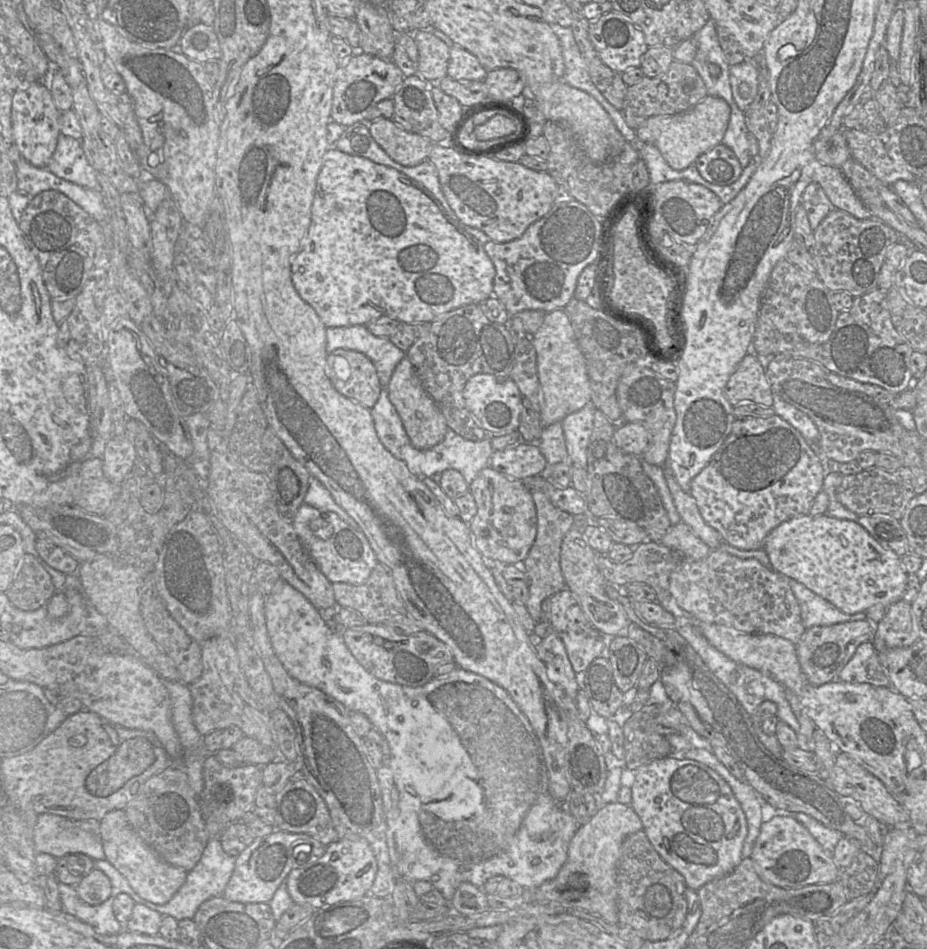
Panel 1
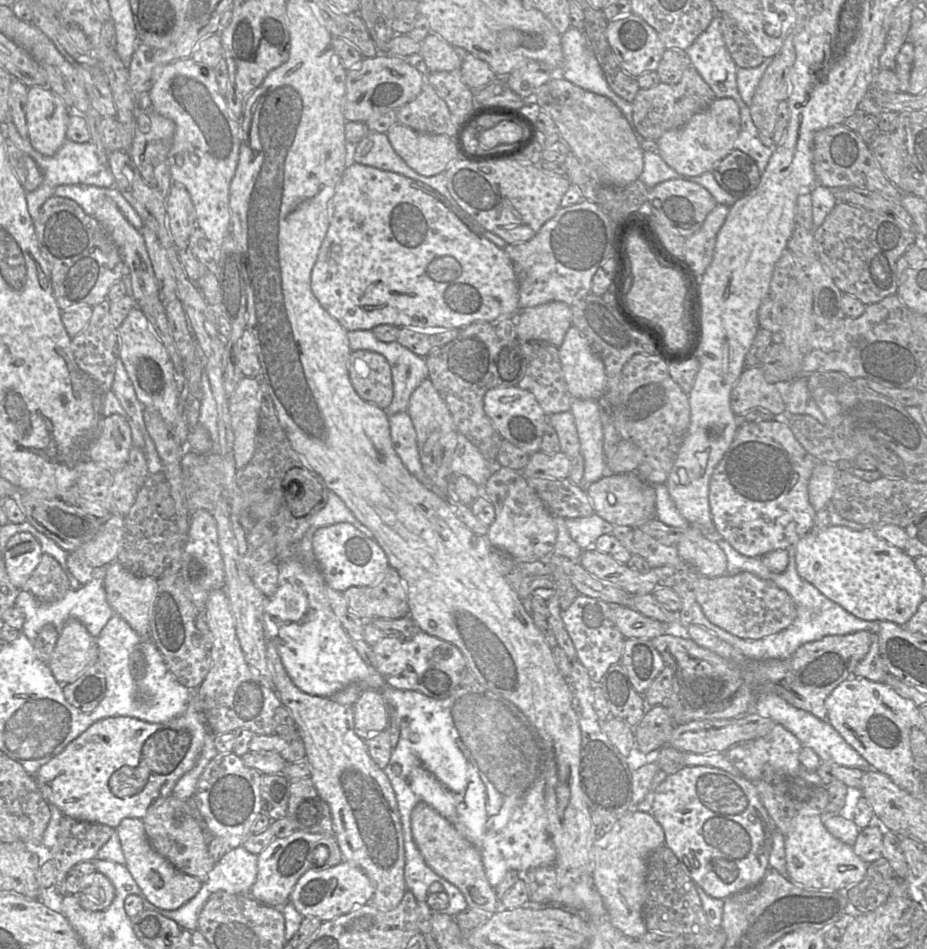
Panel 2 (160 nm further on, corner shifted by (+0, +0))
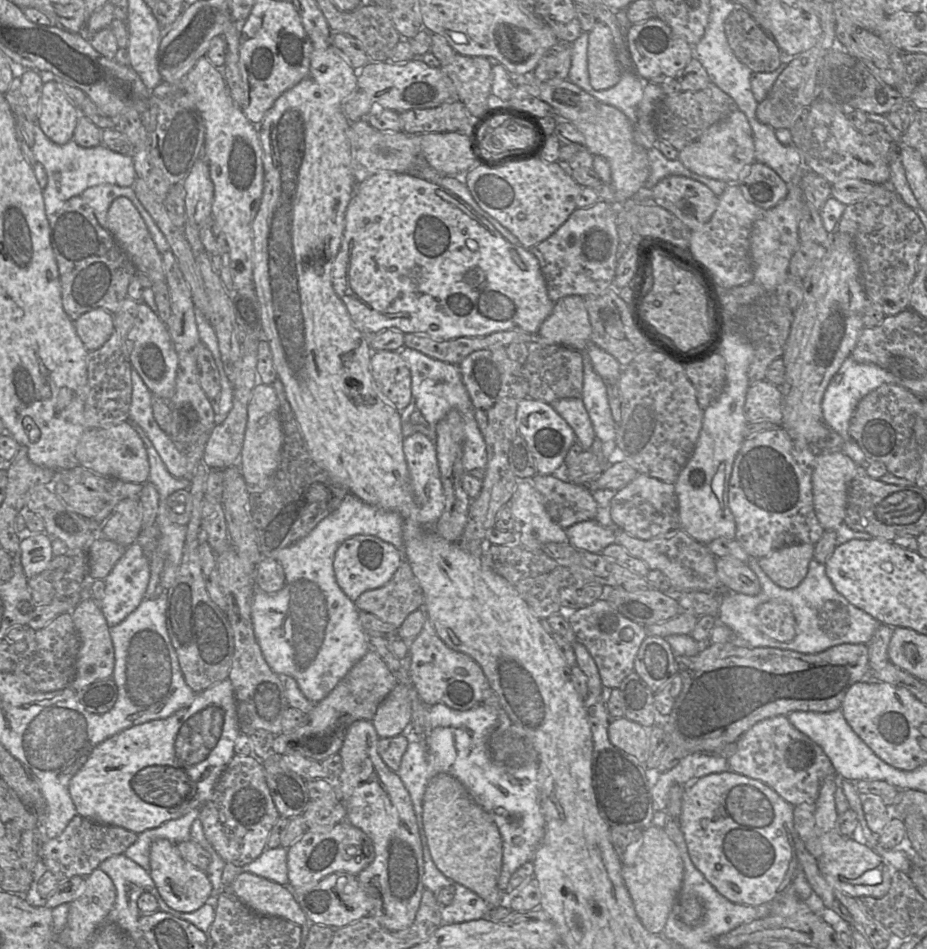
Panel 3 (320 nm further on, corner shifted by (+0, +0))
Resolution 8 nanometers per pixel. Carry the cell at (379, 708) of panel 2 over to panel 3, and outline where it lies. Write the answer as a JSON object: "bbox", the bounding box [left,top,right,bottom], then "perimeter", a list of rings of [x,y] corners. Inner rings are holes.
{"bbox":[371,684,411,738],"perimeter":[[[397,684],[380,704],[371,723],[380,738],[402,735],[411,722],[411,685]]]}

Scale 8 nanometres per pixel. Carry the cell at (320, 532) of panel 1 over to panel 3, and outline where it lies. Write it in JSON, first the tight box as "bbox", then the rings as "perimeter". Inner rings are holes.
{"bbox":[333,535,403,602],"perimeter":[[[355,535],[337,548],[333,561],[335,579],[353,602],[365,591],[385,585],[403,561],[402,551],[374,535]]]}

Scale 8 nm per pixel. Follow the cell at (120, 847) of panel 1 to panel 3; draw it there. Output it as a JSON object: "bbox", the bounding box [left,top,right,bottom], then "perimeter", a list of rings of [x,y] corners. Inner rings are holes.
{"bbox":[149,839,212,913],"perimeter":[[[166,839],[155,840],[150,847],[149,874],[163,901],[172,909],[191,913],[199,909],[211,896],[212,884],[204,871],[186,861],[176,845]]]}

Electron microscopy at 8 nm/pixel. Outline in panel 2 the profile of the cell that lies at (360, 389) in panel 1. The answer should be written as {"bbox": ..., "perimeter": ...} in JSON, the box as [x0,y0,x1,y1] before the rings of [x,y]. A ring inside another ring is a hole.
{"bbox":[348,350,394,408],"perimeter":[[[352,350],[348,361],[351,361],[349,365],[353,365],[355,370],[350,372],[348,368],[351,383],[358,395],[381,408],[387,408],[392,402],[394,390],[391,367],[385,356],[371,350]]]}

